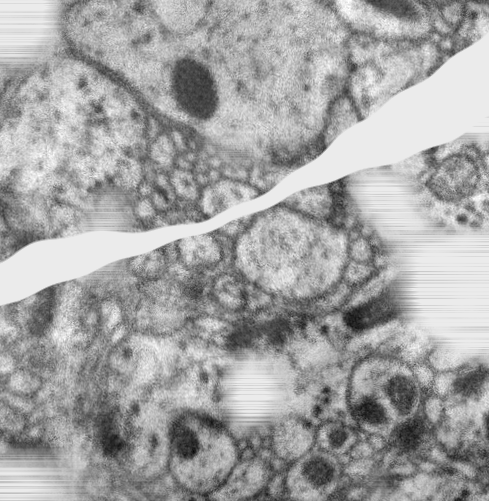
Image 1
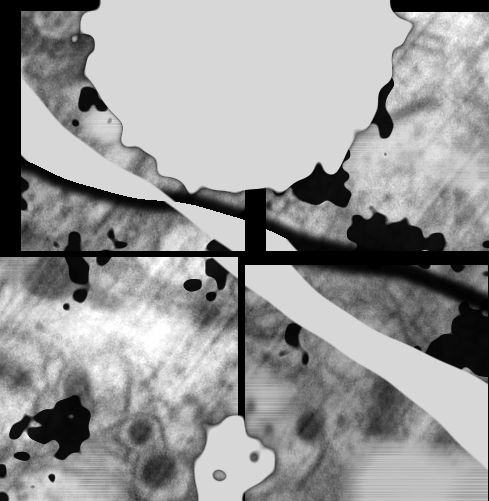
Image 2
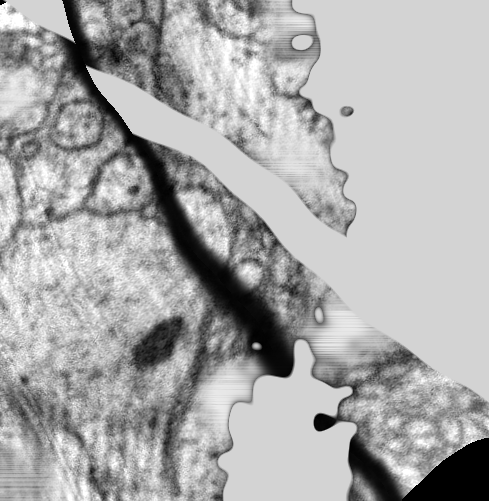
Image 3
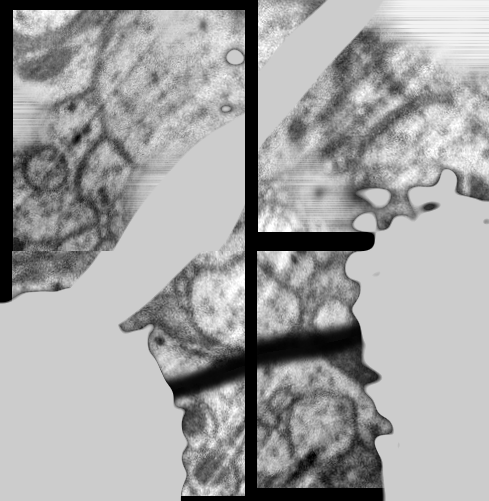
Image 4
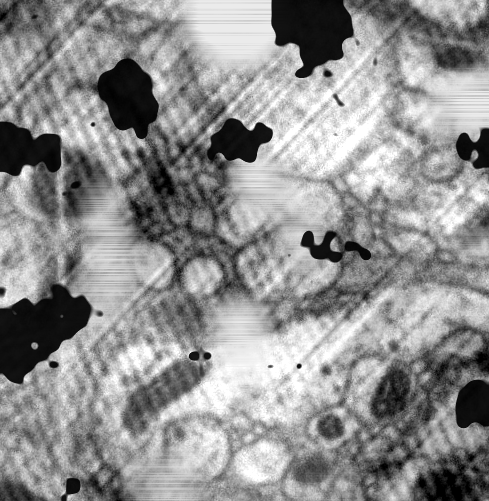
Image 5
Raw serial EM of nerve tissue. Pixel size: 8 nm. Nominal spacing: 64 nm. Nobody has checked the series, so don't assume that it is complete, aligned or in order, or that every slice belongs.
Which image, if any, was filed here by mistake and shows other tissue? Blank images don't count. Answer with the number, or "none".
none

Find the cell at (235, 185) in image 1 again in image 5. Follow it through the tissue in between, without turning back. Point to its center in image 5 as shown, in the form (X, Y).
(251, 216)

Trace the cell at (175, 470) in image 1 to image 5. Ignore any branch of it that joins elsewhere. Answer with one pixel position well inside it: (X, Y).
(200, 452)

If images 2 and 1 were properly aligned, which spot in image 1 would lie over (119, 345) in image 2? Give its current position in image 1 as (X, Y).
(362, 359)

